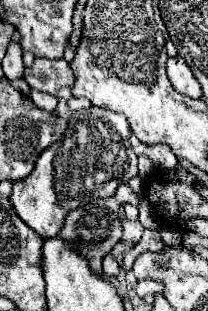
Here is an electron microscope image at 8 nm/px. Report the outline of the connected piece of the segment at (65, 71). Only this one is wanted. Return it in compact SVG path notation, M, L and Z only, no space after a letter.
M35 58L33 66L25 70L25 80L31 88L53 94L57 98L69 100L73 96L71 86L75 82L75 76L63 58L59 60Z

